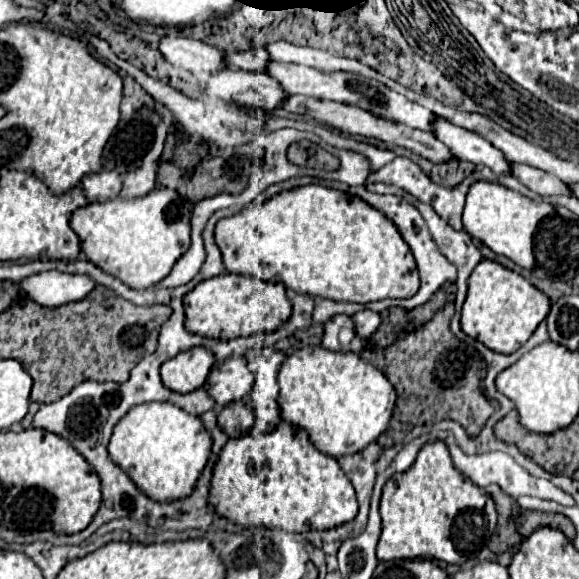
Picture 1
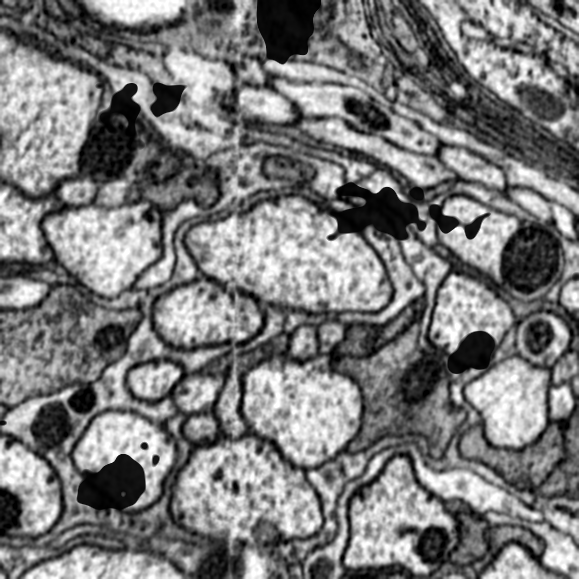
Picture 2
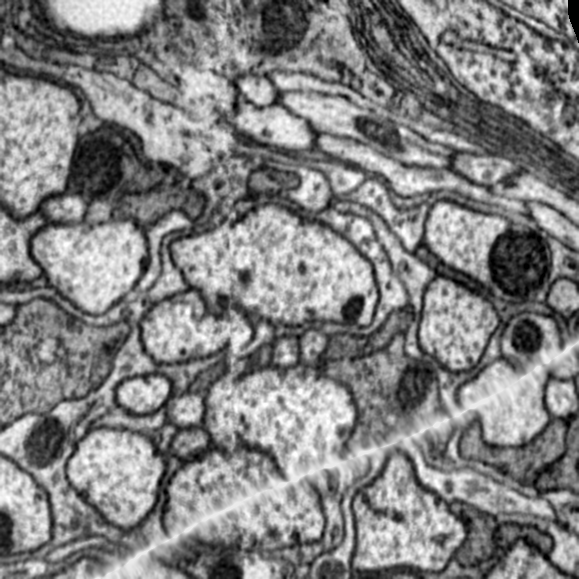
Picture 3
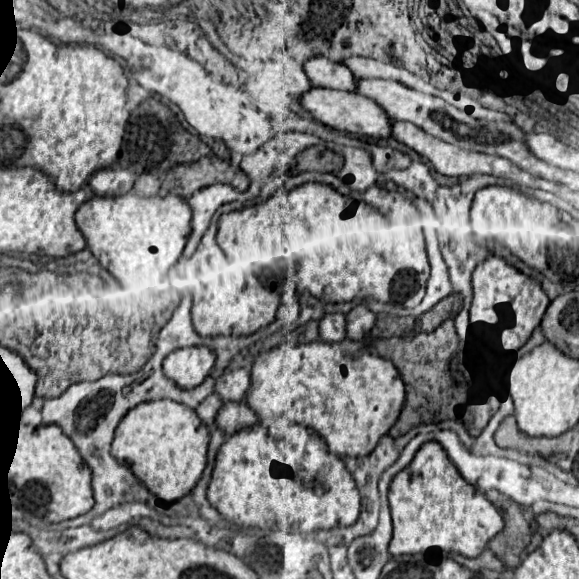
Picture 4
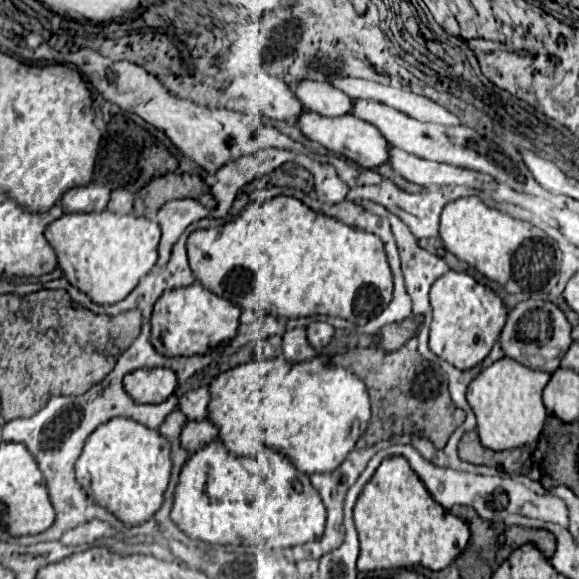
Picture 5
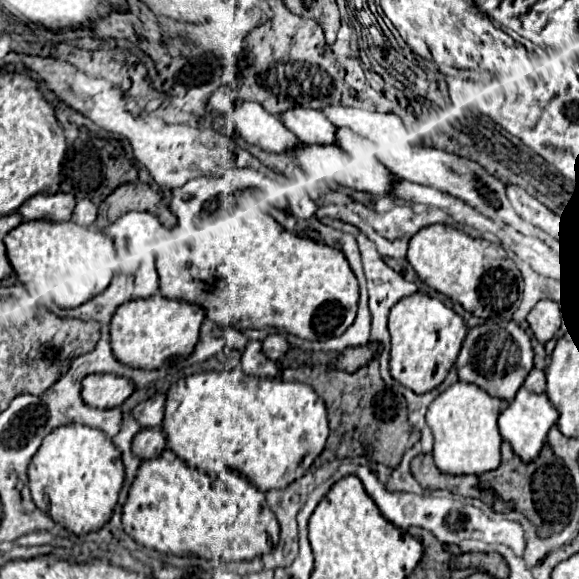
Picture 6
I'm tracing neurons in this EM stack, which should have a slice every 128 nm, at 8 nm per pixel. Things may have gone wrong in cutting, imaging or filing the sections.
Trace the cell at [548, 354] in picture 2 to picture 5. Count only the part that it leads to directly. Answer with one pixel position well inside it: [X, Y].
[538, 334]

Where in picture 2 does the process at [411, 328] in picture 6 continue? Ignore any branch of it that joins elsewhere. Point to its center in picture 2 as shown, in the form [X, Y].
[470, 322]

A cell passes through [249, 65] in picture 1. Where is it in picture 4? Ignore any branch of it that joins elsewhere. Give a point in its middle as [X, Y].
[322, 72]

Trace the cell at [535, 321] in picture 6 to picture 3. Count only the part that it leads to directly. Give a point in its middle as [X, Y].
[565, 298]

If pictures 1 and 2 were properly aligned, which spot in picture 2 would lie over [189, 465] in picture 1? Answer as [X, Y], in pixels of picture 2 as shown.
[163, 470]

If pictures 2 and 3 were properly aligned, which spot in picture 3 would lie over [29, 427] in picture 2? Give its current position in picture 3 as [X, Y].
[28, 442]

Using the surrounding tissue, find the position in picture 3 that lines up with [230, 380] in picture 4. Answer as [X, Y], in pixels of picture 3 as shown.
[175, 409]

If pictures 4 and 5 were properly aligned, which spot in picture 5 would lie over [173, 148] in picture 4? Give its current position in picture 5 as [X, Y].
[149, 162]

